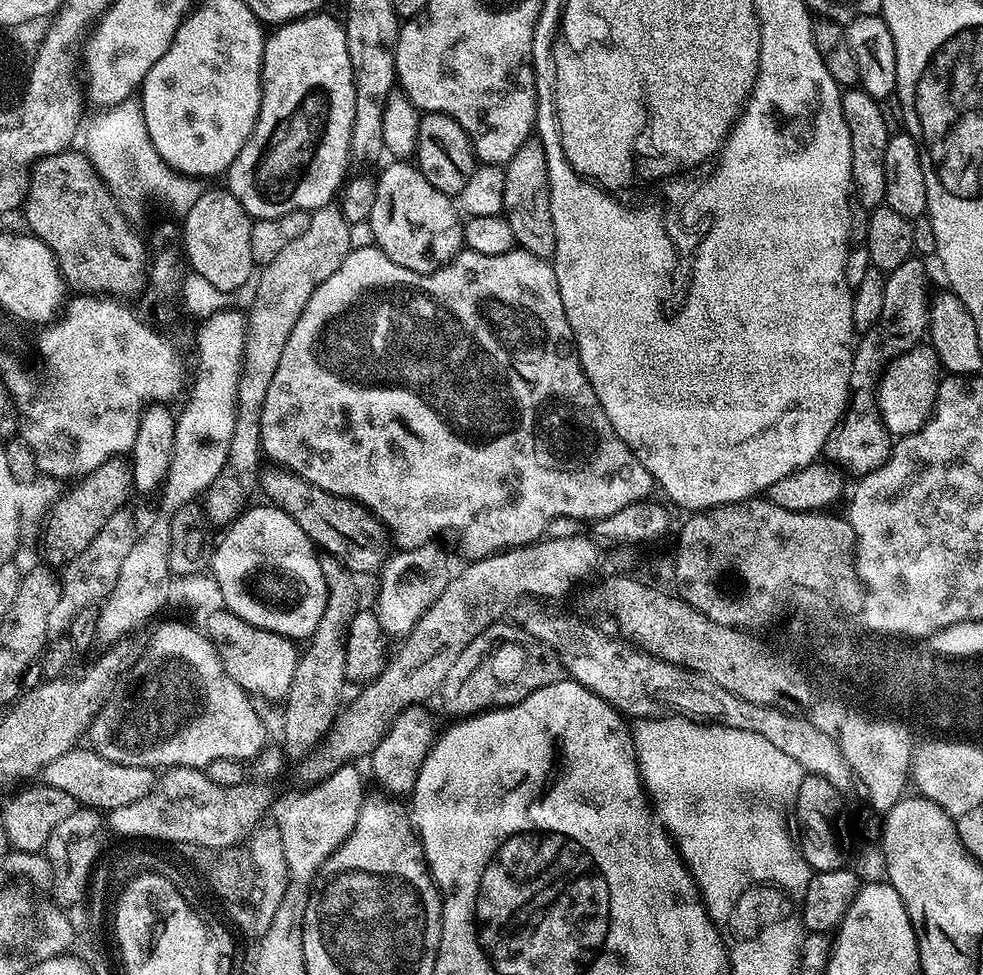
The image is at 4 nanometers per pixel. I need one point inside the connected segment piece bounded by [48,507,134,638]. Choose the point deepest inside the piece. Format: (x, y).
(88, 578)

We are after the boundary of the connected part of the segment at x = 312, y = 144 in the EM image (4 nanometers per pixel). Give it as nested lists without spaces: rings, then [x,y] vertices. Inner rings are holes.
[[[313,14],[304,16],[300,20],[290,20],[287,24],[281,24],[275,29],[276,32],[267,37],[264,42],[264,57],[262,58],[262,74],[260,75],[260,85],[262,86],[262,102],[260,103],[260,113],[256,119],[254,130],[242,146],[238,158],[228,167],[226,173],[227,191],[242,202],[242,206],[247,210],[249,216],[256,220],[266,218],[278,218],[282,214],[290,214],[294,210],[313,213],[318,208],[327,208],[337,199],[346,177],[349,175],[348,164],[350,165],[350,130],[354,126],[354,82],[352,67],[350,66],[350,54],[346,46],[346,34],[344,25],[339,19],[325,14]]]

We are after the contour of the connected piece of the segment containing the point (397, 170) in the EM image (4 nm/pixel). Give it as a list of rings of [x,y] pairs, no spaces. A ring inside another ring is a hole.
[[[392,162],[384,173],[379,173],[376,185],[378,195],[374,198],[374,210],[370,227],[375,247],[381,248],[390,258],[390,262],[398,262],[398,266],[406,266],[406,270],[415,272],[437,272],[439,268],[449,264],[464,248],[464,226],[461,213],[454,203],[453,197],[442,194],[426,182],[420,169],[408,162]]]

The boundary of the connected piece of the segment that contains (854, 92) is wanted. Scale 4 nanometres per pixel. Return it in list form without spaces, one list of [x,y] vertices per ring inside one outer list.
[[[848,86],[843,89],[840,101],[846,126],[850,130],[850,170],[854,200],[869,210],[884,204],[886,194],[886,142],[890,135],[888,120],[884,117],[881,101],[866,94],[859,86]]]

